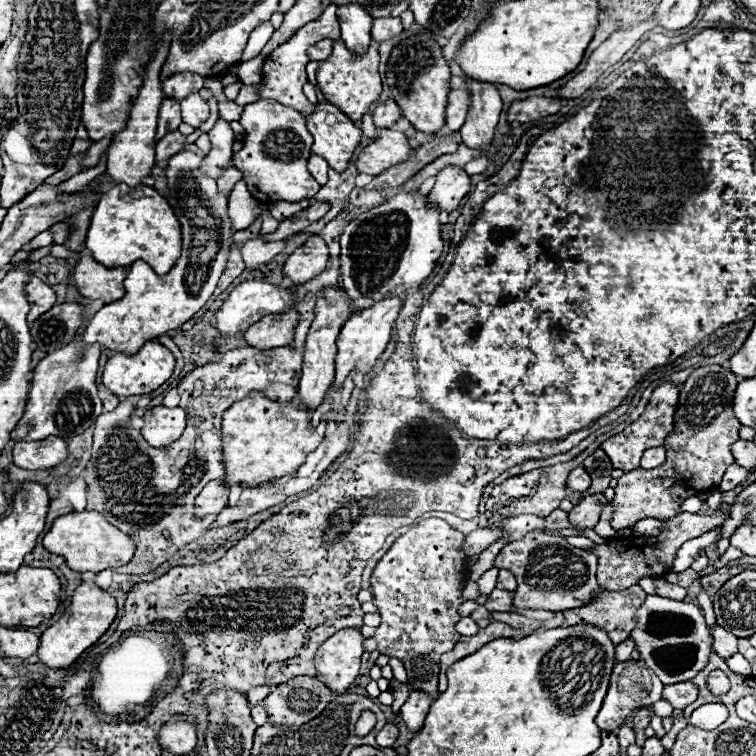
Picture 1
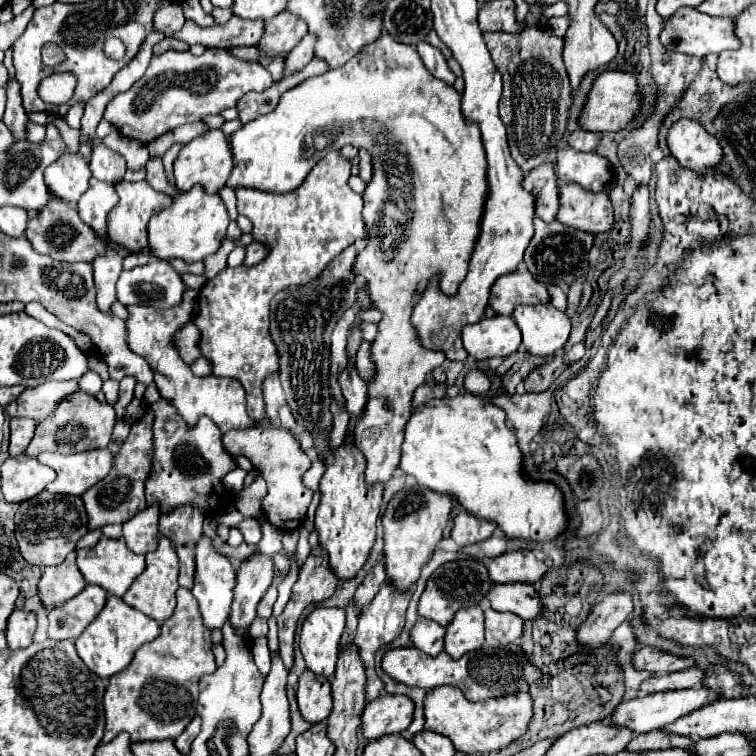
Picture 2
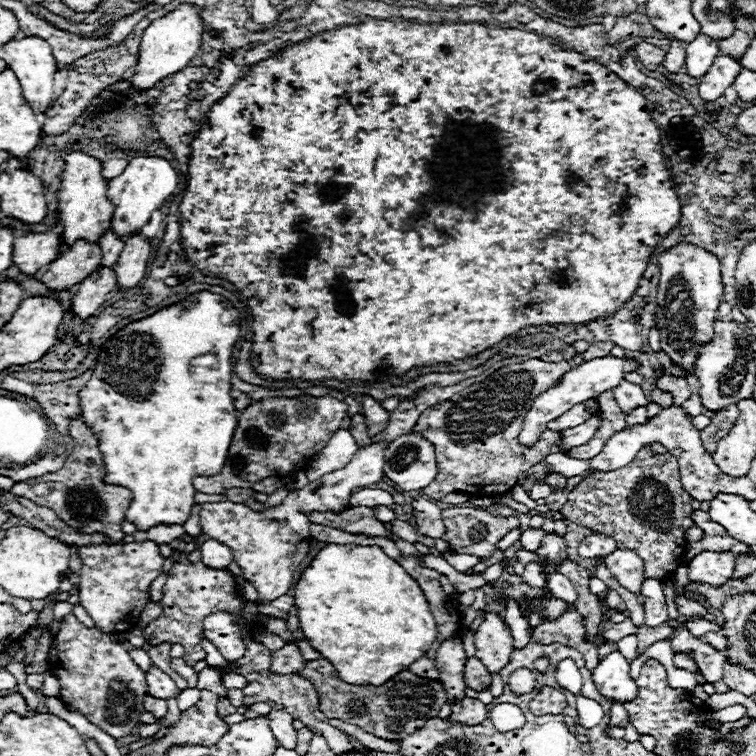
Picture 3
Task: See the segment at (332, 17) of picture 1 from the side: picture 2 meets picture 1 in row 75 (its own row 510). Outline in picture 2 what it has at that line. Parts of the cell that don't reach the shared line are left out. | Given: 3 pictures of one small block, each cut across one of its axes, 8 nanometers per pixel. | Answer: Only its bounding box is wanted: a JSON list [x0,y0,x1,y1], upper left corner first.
[224,424,312,532]

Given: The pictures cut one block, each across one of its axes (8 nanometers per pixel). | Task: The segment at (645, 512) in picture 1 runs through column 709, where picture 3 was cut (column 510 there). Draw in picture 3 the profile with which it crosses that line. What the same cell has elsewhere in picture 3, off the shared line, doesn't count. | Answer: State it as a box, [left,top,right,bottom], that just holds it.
[414,356,586,500]

